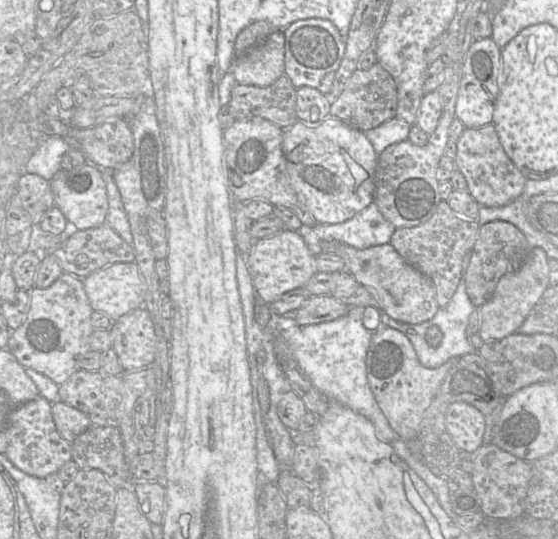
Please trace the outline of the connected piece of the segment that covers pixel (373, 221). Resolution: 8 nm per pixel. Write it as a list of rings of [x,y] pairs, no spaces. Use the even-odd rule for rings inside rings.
[[[372,202],[351,219],[336,224],[302,225],[297,232],[304,239],[313,255],[322,253],[322,243],[339,241],[353,248],[364,250],[372,246],[390,243],[396,227]]]

